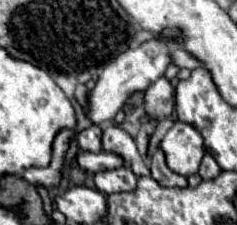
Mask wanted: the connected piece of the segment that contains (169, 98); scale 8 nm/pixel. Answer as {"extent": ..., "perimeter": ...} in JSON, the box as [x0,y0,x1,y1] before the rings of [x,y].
{"extent":[145,77,175,121],"perimeter":[[[159,77],[151,87],[145,91],[145,111],[153,117],[153,121],[159,121],[163,117],[169,117],[175,107],[175,91],[173,85],[167,81],[167,77]]]}

